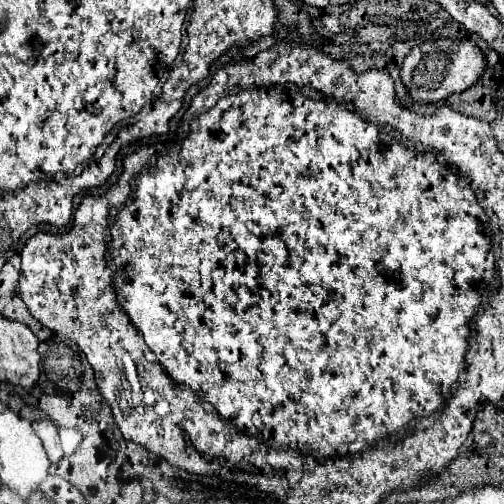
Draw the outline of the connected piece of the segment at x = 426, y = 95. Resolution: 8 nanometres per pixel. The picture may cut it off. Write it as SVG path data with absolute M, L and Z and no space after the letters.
M440 38L414 46L402 64L402 82L416 102L438 102L454 92L464 92L486 72L484 52L468 38Z

